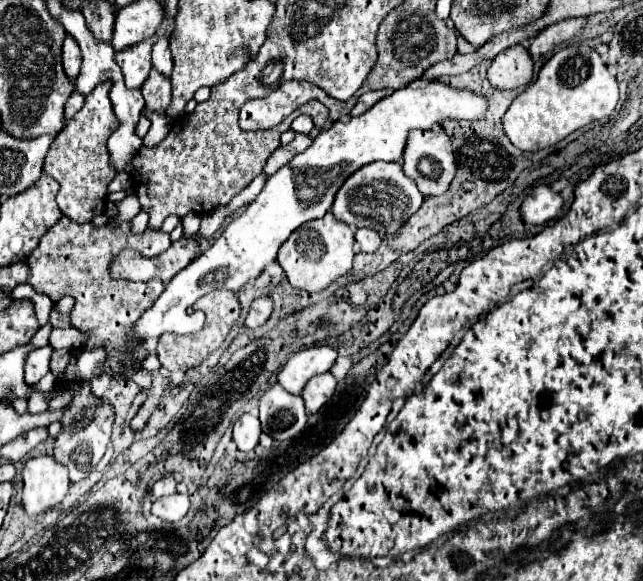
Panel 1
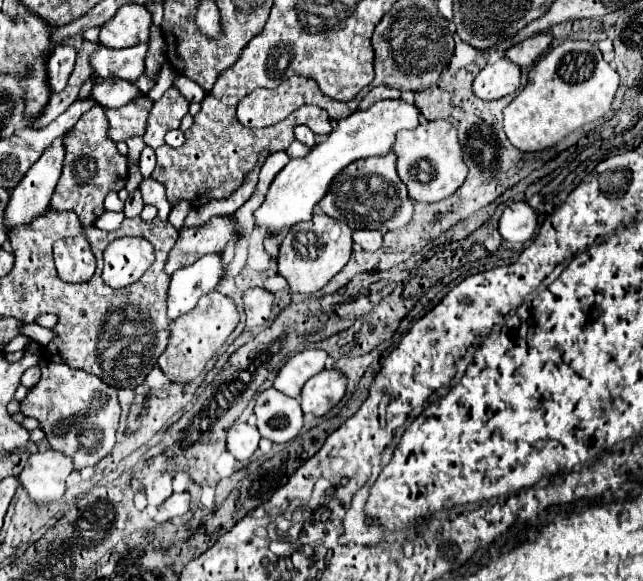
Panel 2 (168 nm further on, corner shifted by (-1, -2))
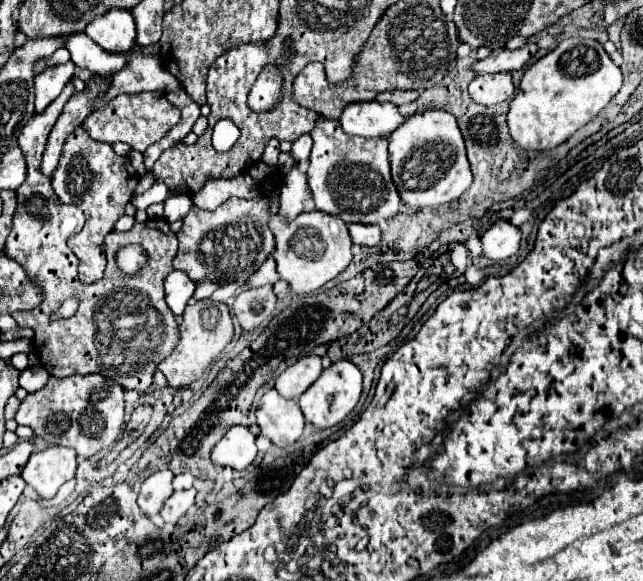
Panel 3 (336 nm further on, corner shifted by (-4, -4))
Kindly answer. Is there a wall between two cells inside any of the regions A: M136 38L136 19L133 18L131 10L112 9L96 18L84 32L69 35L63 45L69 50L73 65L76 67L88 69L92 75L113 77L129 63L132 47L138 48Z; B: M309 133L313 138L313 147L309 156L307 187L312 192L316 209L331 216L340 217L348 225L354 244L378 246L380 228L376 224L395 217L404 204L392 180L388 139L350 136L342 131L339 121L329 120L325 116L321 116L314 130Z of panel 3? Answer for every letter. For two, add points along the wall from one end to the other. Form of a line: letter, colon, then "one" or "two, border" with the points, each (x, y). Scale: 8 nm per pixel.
A: two, border (84, 31), (97, 45), (108, 52), (129, 53)
B: two, border (347, 224), (351, 222), (375, 224)

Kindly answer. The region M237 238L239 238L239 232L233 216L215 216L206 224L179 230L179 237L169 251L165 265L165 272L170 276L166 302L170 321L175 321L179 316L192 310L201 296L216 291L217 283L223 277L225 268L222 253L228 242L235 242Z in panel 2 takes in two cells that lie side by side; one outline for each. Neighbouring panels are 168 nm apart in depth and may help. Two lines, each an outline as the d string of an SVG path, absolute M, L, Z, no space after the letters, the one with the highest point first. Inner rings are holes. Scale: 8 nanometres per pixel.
M215 216L198 227L184 227L169 251L165 272L171 277L173 272L194 264L206 254L222 254L228 242L237 238L239 232L233 216Z
M206 254L170 277L168 286L168 317L175 321L196 306L201 296L214 292L223 277L222 254Z

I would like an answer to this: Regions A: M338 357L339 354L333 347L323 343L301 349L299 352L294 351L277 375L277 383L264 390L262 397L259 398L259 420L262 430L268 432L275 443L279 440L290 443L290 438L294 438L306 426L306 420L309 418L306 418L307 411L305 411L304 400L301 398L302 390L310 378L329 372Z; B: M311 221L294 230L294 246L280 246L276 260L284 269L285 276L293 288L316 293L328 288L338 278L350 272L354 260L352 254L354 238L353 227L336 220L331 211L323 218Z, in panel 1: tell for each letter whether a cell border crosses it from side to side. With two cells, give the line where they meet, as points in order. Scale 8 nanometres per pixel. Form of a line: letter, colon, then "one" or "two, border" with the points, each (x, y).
A: two, border (276, 383), (287, 391), (300, 395)
B: one

